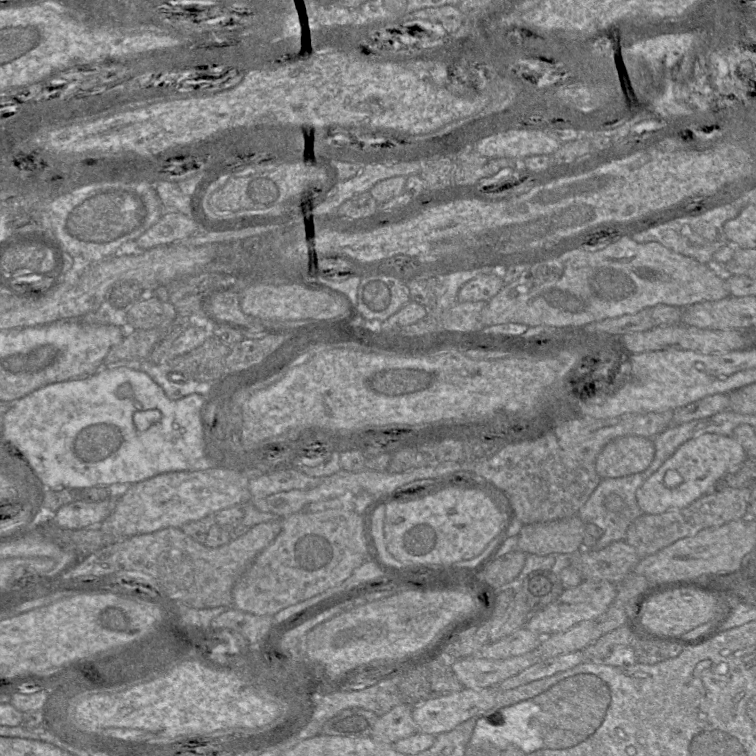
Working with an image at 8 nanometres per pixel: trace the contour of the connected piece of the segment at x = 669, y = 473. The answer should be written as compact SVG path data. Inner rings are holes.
M711 433L700 435L682 444L655 473L645 480L636 491L637 503L643 514L662 514L683 509L713 490L723 477L738 471L747 459L743 447L732 436Z

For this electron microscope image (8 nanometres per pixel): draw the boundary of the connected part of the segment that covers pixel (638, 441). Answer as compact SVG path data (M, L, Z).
M624 436L610 441L598 454L595 469L601 479L620 478L645 471L655 456L651 438Z

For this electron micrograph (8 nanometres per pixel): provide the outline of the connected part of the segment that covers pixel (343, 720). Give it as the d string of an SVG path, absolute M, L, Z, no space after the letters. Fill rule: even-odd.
M347 708L324 723L319 735L370 737L378 716L367 709Z

